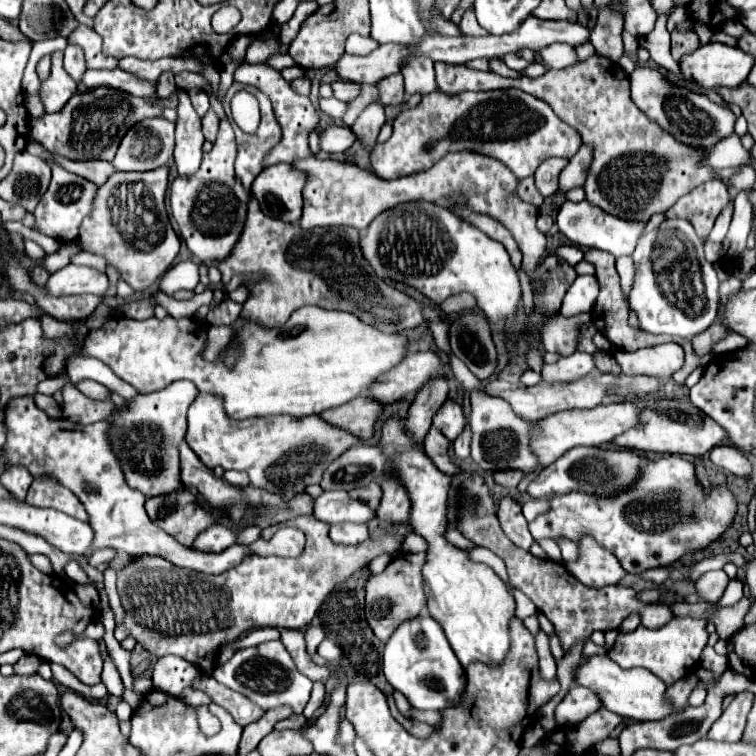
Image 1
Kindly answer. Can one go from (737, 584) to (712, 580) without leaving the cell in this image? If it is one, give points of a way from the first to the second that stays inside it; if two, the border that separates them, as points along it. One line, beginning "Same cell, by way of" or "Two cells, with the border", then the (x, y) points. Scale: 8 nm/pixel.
Two cells, with the border (716, 605), (722, 599), (723, 591), (727, 588), (730, 579)

